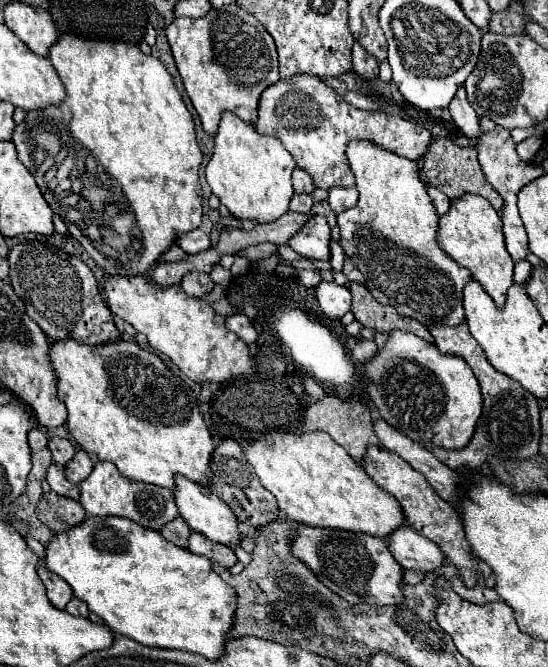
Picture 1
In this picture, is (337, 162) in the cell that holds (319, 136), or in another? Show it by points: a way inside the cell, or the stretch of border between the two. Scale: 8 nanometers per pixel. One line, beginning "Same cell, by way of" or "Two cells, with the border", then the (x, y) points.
Same cell, by way of (324, 150)

